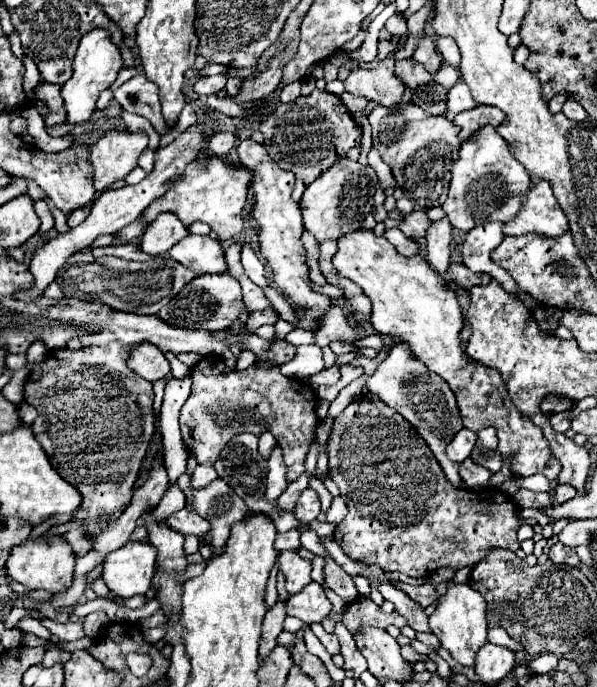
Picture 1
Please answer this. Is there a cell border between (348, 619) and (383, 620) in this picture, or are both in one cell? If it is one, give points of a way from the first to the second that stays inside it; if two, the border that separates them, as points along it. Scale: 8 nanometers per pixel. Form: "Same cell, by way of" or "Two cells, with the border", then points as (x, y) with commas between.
Same cell, by way of (378, 615)

